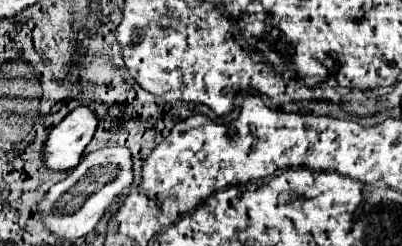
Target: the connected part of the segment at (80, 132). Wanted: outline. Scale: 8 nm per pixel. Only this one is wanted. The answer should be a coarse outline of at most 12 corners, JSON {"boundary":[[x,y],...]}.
{"boundary":[[72,110],[44,144],[46,166],[72,170],[92,140],[98,116]]}

